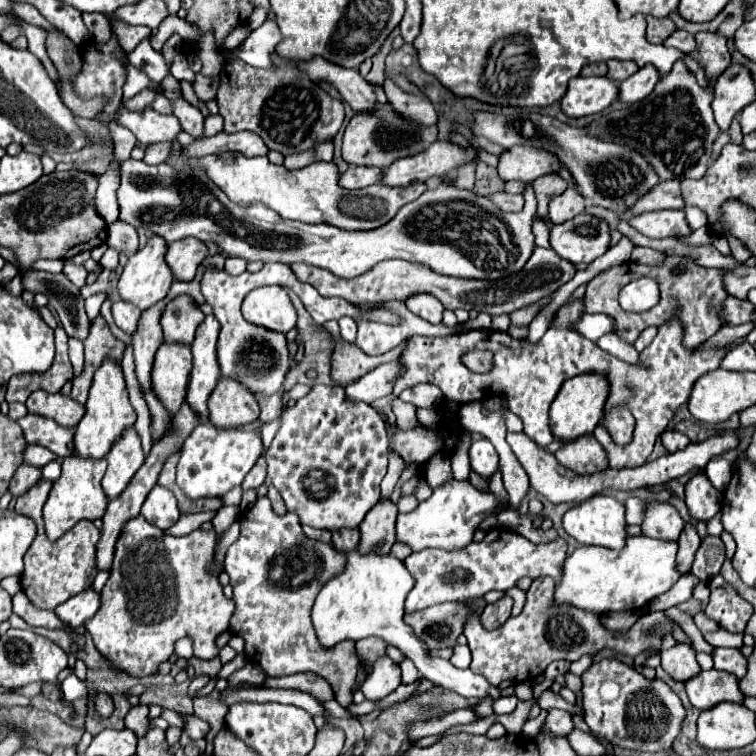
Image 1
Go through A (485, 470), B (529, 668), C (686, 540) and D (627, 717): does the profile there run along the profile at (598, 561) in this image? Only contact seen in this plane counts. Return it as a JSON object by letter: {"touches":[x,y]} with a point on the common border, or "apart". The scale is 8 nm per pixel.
{"A":"apart","B":{"touches":[570,604]},"C":{"touches":[676,558]},"D":"apart"}

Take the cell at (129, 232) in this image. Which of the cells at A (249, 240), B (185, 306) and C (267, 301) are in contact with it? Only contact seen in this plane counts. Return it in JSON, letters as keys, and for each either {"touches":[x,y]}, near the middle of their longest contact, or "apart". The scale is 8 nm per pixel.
{"A":{"touches":[127,223]},"B":"apart","C":"apart"}

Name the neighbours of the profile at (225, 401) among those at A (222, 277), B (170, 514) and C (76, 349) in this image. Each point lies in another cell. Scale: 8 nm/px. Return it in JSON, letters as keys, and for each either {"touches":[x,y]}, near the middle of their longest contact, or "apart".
{"A":{"touches":[238,383]},"B":"apart","C":"apart"}

